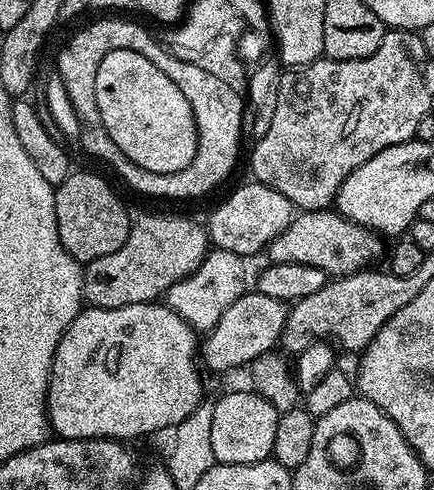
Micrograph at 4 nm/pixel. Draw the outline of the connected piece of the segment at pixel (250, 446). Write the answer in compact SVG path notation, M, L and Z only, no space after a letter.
M254 389L235 390L213 402L213 456L216 463L257 464L271 458L280 413Z

